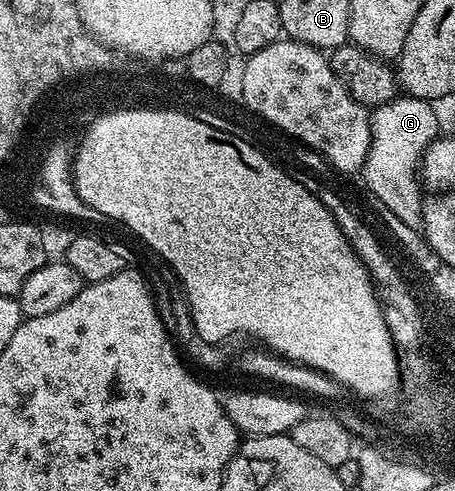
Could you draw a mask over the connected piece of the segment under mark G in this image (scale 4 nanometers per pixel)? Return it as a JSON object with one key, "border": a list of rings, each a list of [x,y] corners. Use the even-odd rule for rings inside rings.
{"border":[[[398,96],[371,113],[371,143],[366,153],[362,177],[369,190],[382,202],[381,207],[394,213],[397,221],[412,232],[422,230],[422,182],[418,171],[426,148],[439,135],[438,116],[431,101]]]}

